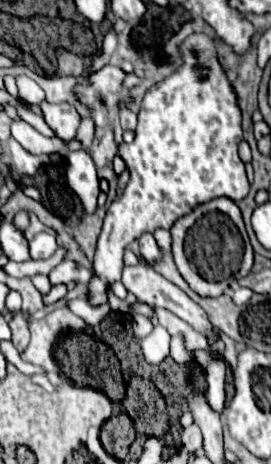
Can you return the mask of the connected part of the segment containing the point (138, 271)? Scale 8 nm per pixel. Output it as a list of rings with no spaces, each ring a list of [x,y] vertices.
[[[141,261],[141,263],[135,265],[135,267],[123,267],[123,285],[127,287],[129,293],[135,293],[135,297],[137,297],[139,301],[149,303],[151,307],[165,307],[165,309],[173,311],[177,317],[181,317],[183,321],[187,321],[195,331],[203,333],[203,335],[207,337],[209,345],[215,343],[215,339],[217,339],[219,333],[217,333],[217,329],[211,325],[211,321],[209,321],[209,317],[205,315],[205,311],[203,311],[195,301],[191,301],[177,285],[173,285],[171,281],[167,281],[163,275],[159,275],[159,273],[157,273],[151,265],[147,265],[145,261]]]

